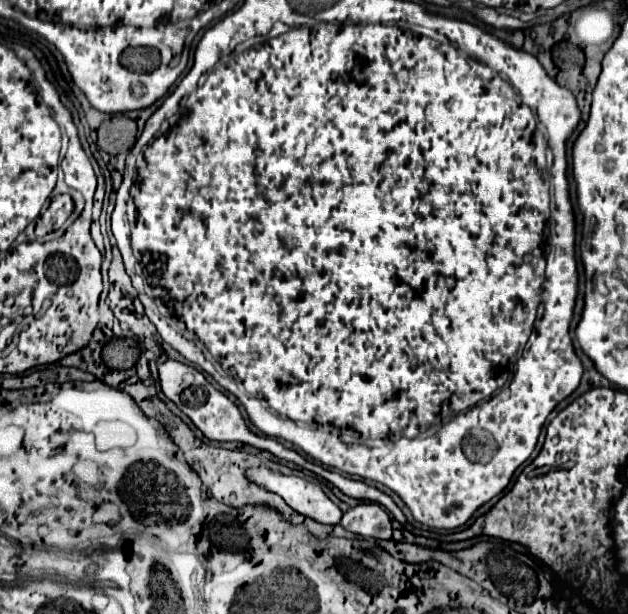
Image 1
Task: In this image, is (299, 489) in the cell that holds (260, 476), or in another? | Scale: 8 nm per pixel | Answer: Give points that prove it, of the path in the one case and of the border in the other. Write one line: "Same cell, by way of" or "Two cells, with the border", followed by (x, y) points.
Same cell, by way of (280, 488)

